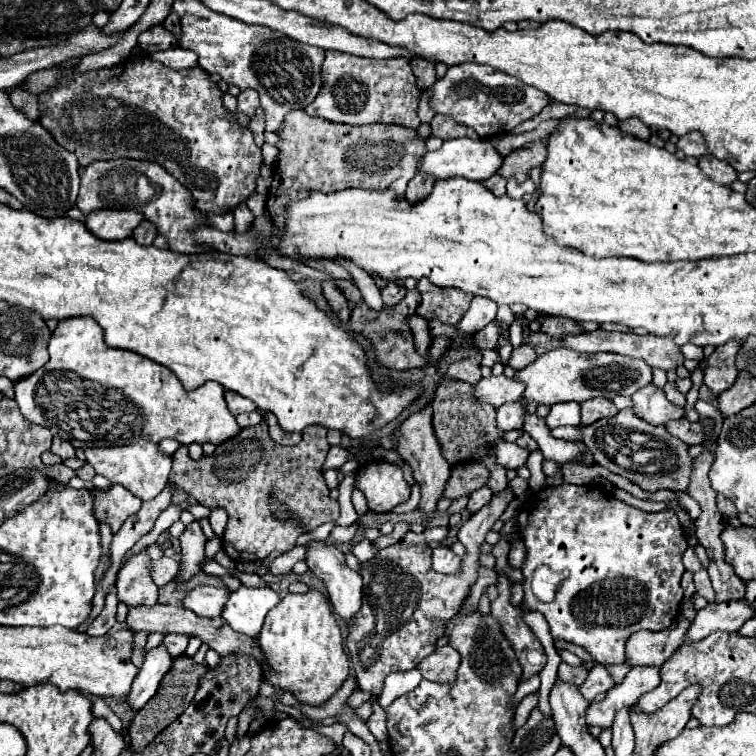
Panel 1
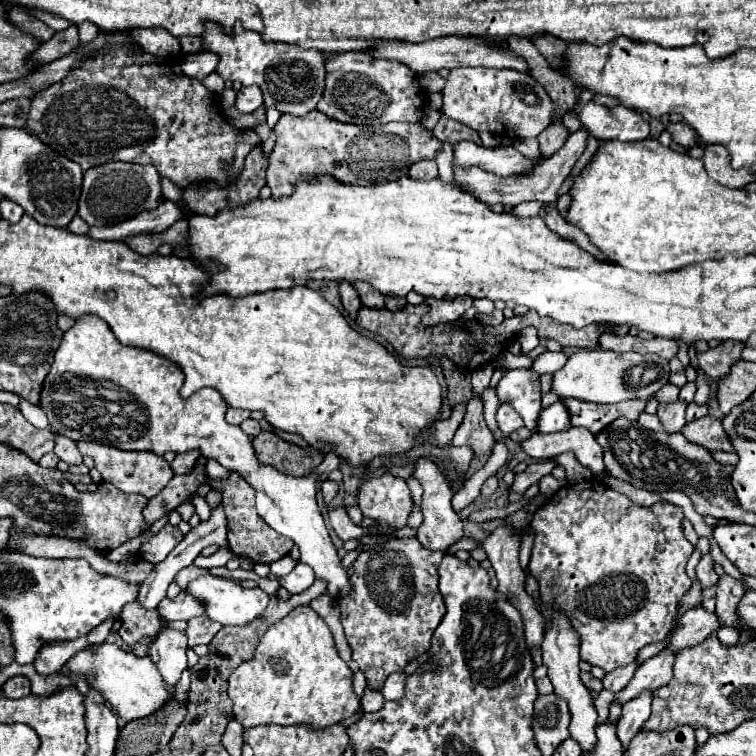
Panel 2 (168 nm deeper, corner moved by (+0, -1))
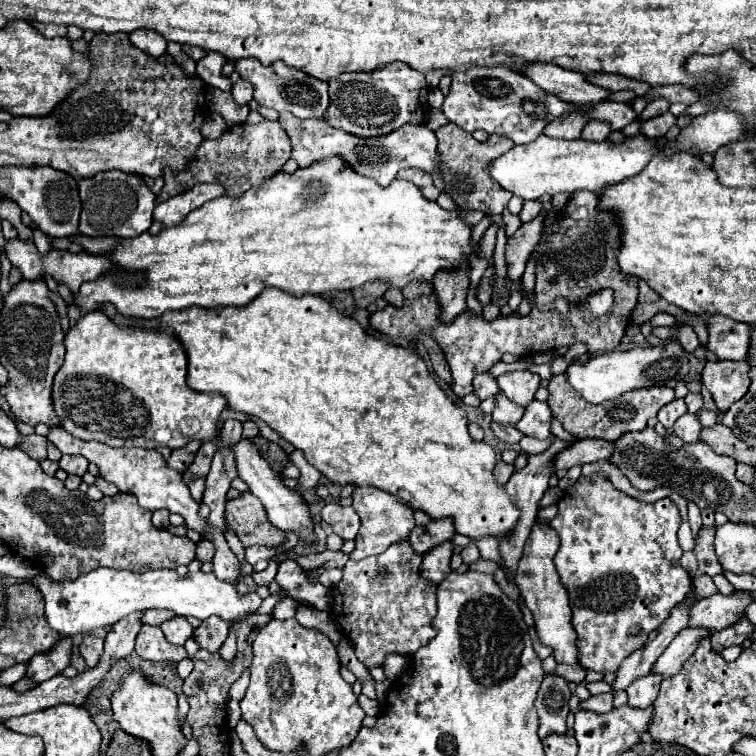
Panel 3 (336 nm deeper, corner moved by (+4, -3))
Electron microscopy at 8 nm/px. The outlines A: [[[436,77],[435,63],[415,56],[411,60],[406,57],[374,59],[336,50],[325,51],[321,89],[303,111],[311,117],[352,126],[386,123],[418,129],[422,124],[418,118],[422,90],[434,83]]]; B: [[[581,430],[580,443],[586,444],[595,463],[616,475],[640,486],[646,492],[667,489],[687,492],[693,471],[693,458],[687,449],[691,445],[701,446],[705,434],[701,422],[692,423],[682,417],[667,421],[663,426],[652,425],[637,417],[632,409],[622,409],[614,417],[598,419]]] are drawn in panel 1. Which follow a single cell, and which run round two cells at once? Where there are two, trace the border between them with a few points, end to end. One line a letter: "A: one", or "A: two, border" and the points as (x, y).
A: two, border (409, 60), (417, 86), (421, 90)
B: two, border (663, 425), (675, 438), (679, 438), (689, 445)

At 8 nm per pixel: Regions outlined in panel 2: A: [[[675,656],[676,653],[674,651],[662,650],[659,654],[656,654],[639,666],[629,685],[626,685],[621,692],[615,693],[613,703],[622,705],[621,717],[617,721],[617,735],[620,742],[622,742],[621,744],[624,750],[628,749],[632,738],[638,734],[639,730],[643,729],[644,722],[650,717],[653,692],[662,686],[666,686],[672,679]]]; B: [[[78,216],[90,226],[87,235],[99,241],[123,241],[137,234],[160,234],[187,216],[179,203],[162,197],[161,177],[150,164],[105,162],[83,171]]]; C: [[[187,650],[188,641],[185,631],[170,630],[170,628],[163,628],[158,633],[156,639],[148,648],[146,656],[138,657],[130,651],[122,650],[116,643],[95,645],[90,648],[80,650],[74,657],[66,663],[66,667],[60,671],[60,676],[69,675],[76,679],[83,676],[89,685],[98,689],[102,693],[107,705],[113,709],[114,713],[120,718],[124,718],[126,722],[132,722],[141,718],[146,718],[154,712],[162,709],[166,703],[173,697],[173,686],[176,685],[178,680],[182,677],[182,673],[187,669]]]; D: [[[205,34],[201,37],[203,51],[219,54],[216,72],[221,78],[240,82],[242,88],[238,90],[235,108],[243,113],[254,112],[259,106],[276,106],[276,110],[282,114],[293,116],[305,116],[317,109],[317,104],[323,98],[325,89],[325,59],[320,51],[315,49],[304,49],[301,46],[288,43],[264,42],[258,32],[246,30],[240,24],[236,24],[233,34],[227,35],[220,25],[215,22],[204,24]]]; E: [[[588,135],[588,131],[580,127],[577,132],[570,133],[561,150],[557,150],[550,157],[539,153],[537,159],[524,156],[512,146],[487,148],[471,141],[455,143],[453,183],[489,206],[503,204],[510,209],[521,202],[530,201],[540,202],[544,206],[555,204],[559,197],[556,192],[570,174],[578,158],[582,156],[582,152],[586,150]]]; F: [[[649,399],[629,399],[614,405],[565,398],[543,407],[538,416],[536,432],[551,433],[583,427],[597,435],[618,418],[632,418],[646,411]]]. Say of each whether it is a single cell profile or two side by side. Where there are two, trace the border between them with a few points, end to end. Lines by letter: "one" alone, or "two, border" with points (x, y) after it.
A: two, border (652, 693), (647, 689), (642, 690), (622, 705)
B: two, border (163, 197), (153, 209), (141, 211), (115, 224), (101, 224), (90, 227)
C: two, border (147, 654), (162, 680), (171, 690)
D: two, border (242, 87), (244, 85), (256, 85), (261, 90), (264, 105)
E: two, border (545, 157), (531, 172), (506, 177), (477, 166), (463, 168), (460, 165), (453, 165)
F: two, border (560, 401), (565, 405), (571, 426)

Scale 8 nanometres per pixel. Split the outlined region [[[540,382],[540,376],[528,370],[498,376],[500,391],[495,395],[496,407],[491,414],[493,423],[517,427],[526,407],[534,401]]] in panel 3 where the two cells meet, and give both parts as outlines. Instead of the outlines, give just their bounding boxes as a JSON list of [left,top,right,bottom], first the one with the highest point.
[[497,370,540,409],[492,392,525,427]]

